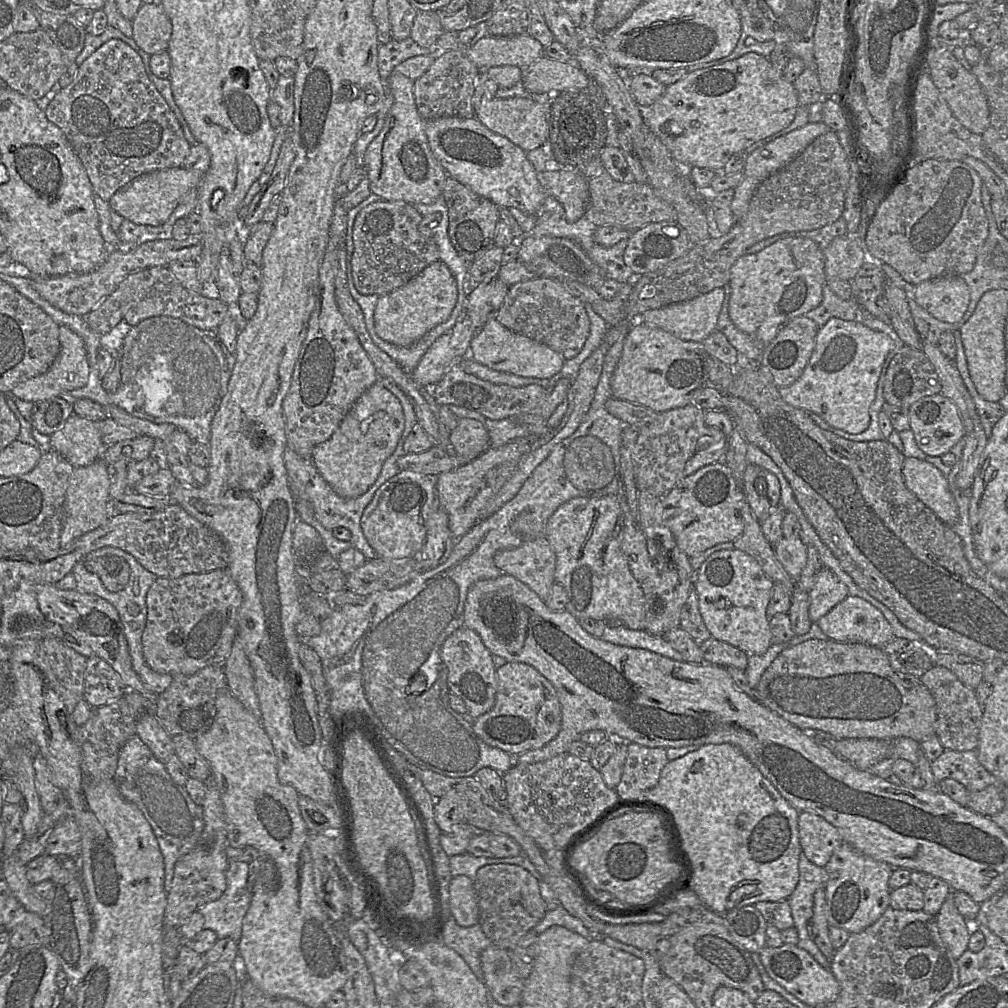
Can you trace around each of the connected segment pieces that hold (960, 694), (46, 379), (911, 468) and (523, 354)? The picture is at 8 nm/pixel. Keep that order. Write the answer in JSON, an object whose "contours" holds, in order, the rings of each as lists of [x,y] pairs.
{"contours":[[[[933,666],[920,677],[921,683],[927,687],[936,703],[935,735],[946,750],[977,750],[979,733],[983,715],[975,692],[966,687],[948,668]]],[[[59,326],[60,351],[47,372],[19,383],[10,392],[21,400],[36,403],[51,398],[60,397],[69,392],[84,387],[89,378],[90,367],[84,341],[66,326]]],[[[914,457],[905,458],[903,478],[915,494],[943,523],[952,527],[958,520],[958,506],[947,477],[934,465]]],[[[490,319],[476,332],[468,356],[495,371],[538,379],[551,378],[561,370],[565,360],[547,345],[509,330],[496,319]]]]}

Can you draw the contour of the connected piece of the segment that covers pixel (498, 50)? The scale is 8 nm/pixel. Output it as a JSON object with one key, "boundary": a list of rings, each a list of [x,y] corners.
{"boundary":[[[528,34],[506,37],[488,35],[465,47],[465,51],[480,70],[503,65],[524,69],[544,55],[541,43]]]}

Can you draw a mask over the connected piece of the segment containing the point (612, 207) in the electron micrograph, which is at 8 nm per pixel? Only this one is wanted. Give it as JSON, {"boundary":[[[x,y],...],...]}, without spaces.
{"boundary":[[[602,170],[597,176],[589,179],[589,205],[584,217],[597,227],[616,226],[634,232],[650,223],[677,220],[677,212],[659,198],[650,185],[636,181],[620,182]]]}

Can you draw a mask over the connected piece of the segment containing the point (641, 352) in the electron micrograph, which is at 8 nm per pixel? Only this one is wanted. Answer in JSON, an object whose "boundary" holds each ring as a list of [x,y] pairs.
{"boundary":[[[636,322],[624,338],[623,349],[610,380],[612,397],[648,407],[657,413],[684,407],[706,388],[706,359],[701,342],[681,340],[654,325]]]}

